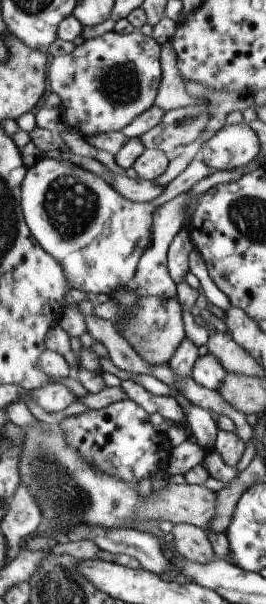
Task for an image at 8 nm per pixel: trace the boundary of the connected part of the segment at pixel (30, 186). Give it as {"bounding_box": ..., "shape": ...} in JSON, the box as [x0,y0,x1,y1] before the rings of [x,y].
{"bounding_box":[20,155,213,299],"shape":[[[43,155],[27,170],[23,178],[20,206],[32,237],[49,255],[53,255],[53,259],[61,263],[67,283],[77,291],[85,291],[94,299],[99,293],[109,295],[111,291],[127,285],[133,279],[141,255],[152,242],[155,211],[165,205],[165,202],[189,191],[211,173],[213,170],[195,157],[181,174],[167,184],[159,197],[149,203],[141,203],[125,199],[97,174],[83,168],[83,165],[77,165],[65,157],[53,158]]]}

